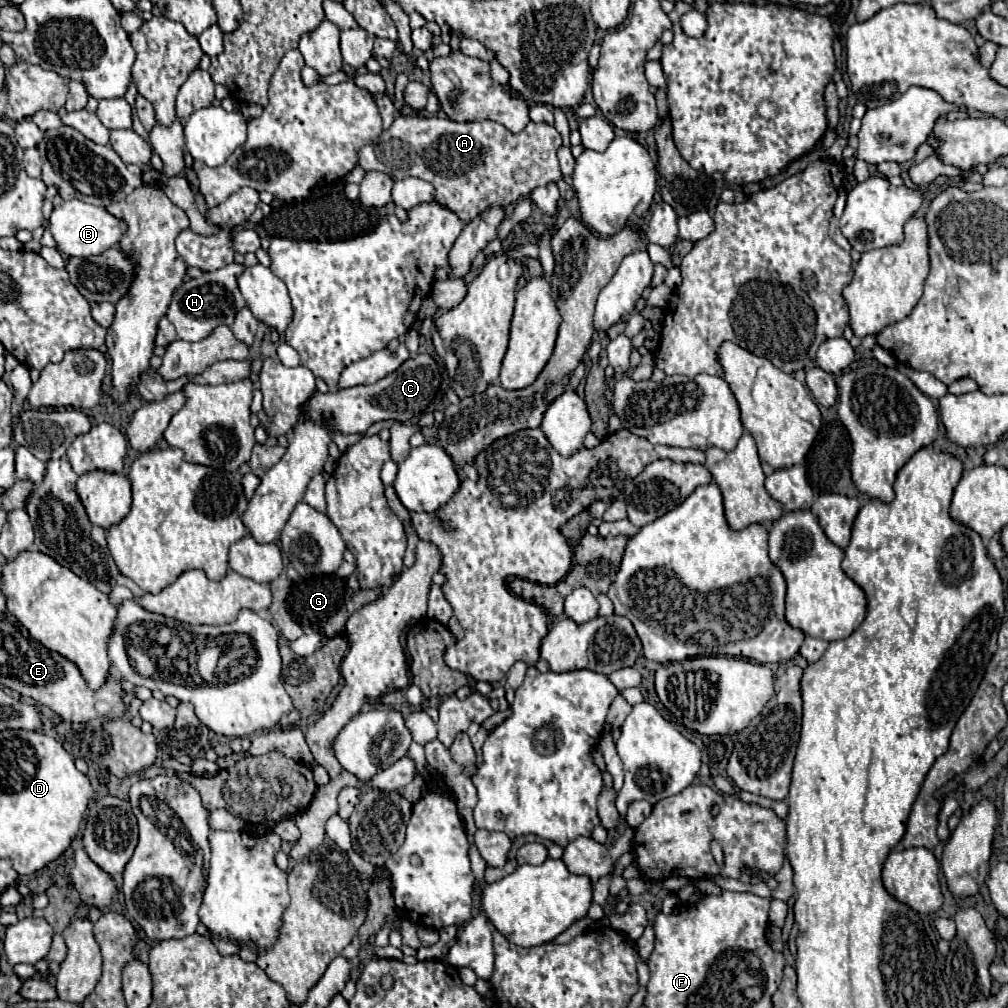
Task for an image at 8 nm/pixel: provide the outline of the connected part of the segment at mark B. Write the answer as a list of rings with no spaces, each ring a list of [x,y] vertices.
[[[80,199],[64,201],[60,207],[54,207],[48,219],[48,231],[52,233],[56,247],[66,257],[90,257],[100,255],[102,251],[114,247],[124,235],[124,223],[112,217],[104,207],[88,205]]]

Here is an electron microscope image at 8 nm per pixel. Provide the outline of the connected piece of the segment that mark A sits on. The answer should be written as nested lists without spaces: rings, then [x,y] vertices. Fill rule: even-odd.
[[[398,115],[390,129],[358,149],[358,167],[382,171],[392,179],[418,177],[434,185],[436,203],[454,211],[462,221],[472,221],[490,205],[510,205],[540,185],[562,179],[556,151],[562,139],[554,125],[528,123],[522,133],[512,135],[494,121],[454,123],[440,117]]]

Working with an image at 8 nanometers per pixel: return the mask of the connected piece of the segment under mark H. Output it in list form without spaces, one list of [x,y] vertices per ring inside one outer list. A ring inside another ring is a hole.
[[[230,263],[230,265],[226,265],[222,269],[216,269],[212,273],[204,273],[198,279],[188,279],[188,281],[184,281],[174,291],[174,297],[170,301],[170,307],[168,307],[166,317],[176,327],[178,339],[184,339],[184,341],[200,341],[214,327],[218,327],[222,323],[232,325],[234,315],[246,305],[246,301],[240,295],[238,283],[236,283],[236,279],[238,279],[238,275],[242,271],[244,271],[244,265]]]

